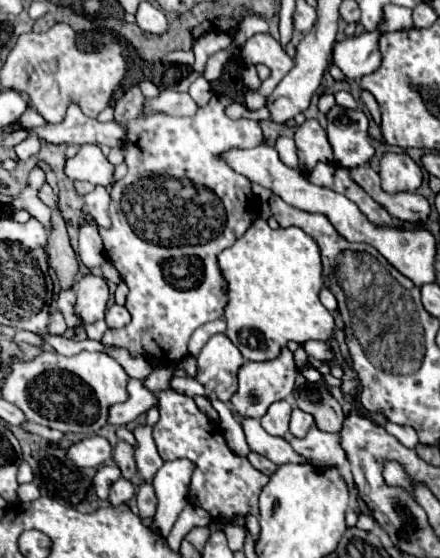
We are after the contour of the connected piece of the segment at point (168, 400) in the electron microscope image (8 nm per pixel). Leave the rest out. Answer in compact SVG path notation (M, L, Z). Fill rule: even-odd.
M173 388L161 390L157 394L161 418L153 426L153 440L157 444L159 456L167 460L187 458L193 462L189 502L197 508L209 512L213 522L233 522L237 516L257 516L257 498L261 488L269 482L269 476L251 466L251 462L239 454L235 454L217 424L213 424L195 404L193 398L175 392Z

